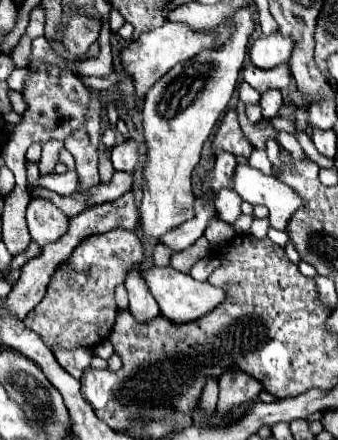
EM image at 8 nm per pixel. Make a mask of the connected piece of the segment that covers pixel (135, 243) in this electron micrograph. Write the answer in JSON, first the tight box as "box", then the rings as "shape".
{"box":[25,228,143,348],"shape":[[[117,228],[107,234],[85,238],[75,248],[67,264],[61,264],[55,270],[45,298],[25,318],[27,328],[41,334],[41,338],[45,340],[45,344],[49,344],[49,348],[53,348],[55,344],[59,344],[61,348],[97,346],[109,336],[115,322],[117,284],[123,284],[129,270],[139,266],[141,260],[143,260],[143,244],[135,232]]]}

